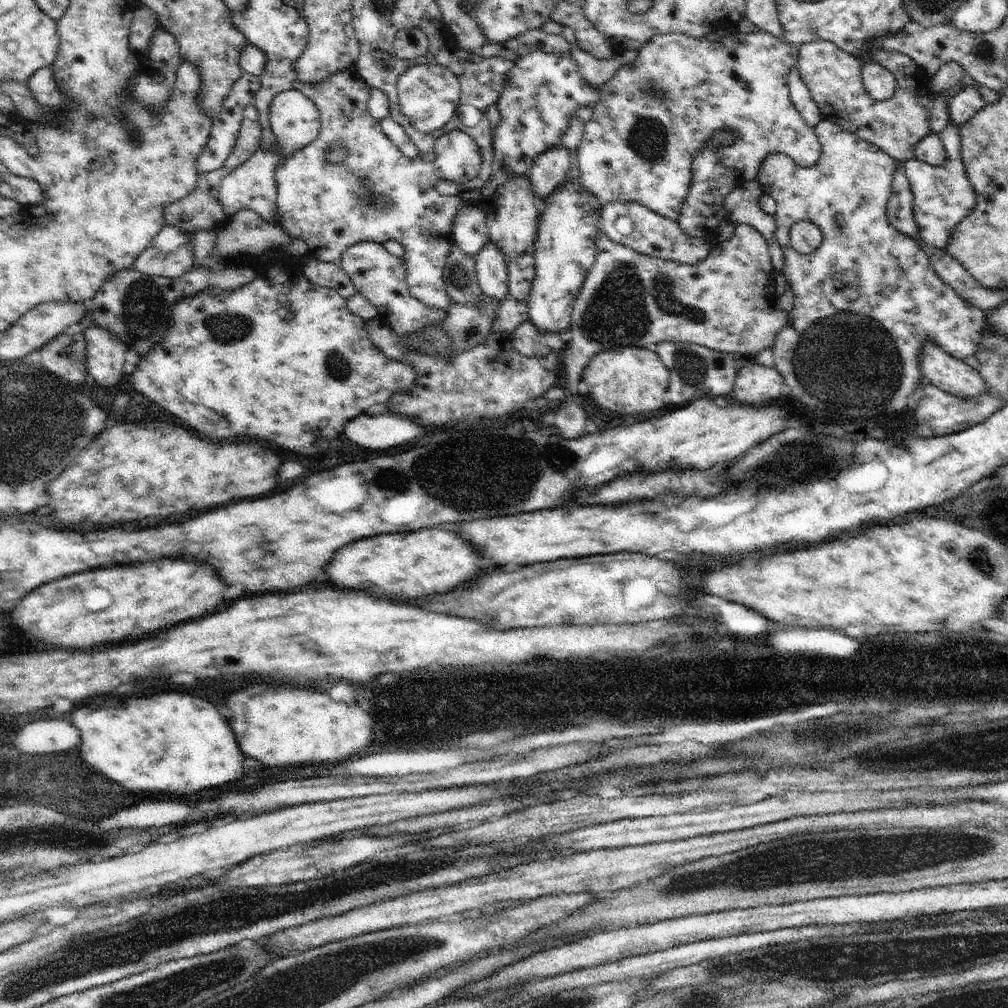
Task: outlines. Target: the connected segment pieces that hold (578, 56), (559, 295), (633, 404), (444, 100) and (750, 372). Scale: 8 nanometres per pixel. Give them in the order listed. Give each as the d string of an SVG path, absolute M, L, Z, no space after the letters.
M563 25L561 34L571 44L571 58L579 66L580 76L593 88L601 89L614 73L626 63L637 57L636 51L624 51L622 54L614 54L610 60L598 60L591 54L585 53L579 46L572 27Z
M567 176L547 197L543 198L546 207L540 213L537 239L532 249L536 261L536 278L534 279L529 297L529 319L542 332L560 333L568 330L571 323L573 306L580 294L583 282L588 271L593 267L597 259L597 240L601 233L599 222L601 221L600 207L606 204L590 189L586 189L578 176Z
M627 346L619 350L602 351L593 356L583 370L589 395L598 406L620 414L656 412L666 402L670 371L654 351L646 347Z
M440 65L411 66L400 75L397 82L400 112L418 132L425 135L452 123L452 118L459 112L458 101L463 91L453 72Z
M751 362L738 370L732 397L740 405L760 408L762 404L772 404L776 398L780 400L785 394L782 376L774 368Z

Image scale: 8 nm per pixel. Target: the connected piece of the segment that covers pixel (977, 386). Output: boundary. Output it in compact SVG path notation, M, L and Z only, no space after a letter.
M926 344L918 356L922 379L944 392L958 398L984 396L990 384L965 360L952 358L946 350L936 344Z

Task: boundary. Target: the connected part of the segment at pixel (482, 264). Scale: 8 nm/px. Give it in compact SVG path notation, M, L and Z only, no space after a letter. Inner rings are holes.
M488 240L477 252L477 279L484 295L500 299L509 298L507 258L494 241Z

